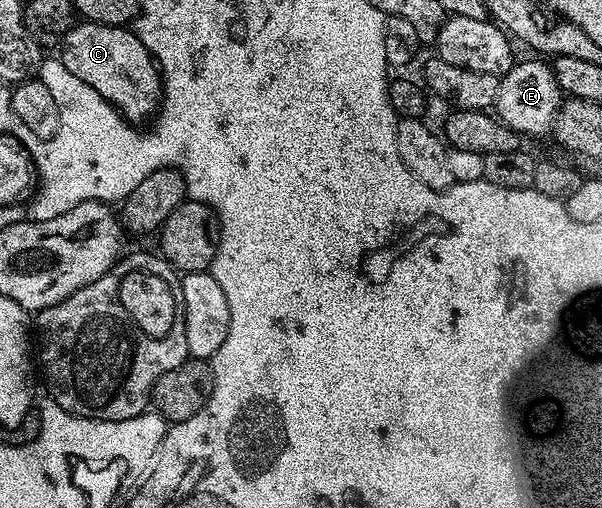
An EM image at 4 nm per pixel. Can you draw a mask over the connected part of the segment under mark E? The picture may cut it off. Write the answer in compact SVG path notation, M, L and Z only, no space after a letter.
M518 59L512 70L500 77L499 94L495 105L497 119L525 138L541 136L544 132L546 135L557 120L557 112L563 103L563 93L552 67L544 59L533 59L537 60Z

